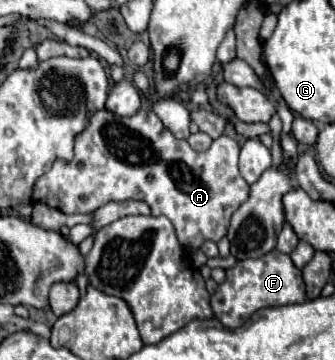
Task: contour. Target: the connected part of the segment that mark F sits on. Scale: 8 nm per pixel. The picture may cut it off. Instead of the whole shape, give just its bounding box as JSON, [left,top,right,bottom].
[211,249,305,329]

